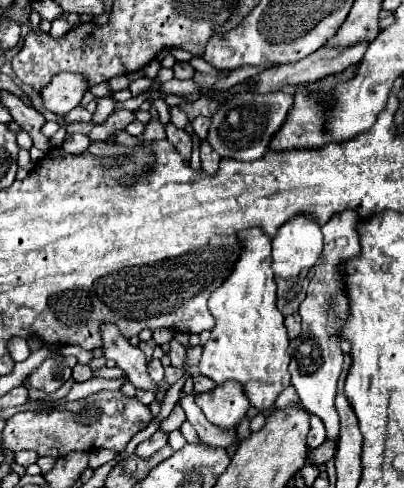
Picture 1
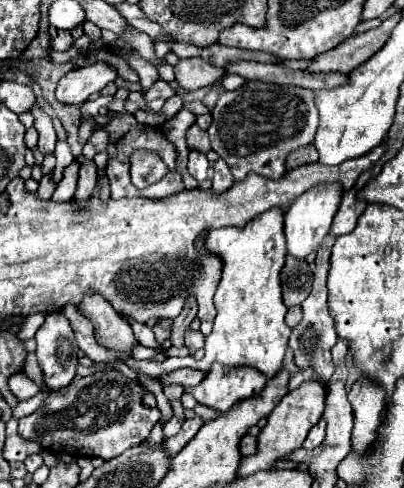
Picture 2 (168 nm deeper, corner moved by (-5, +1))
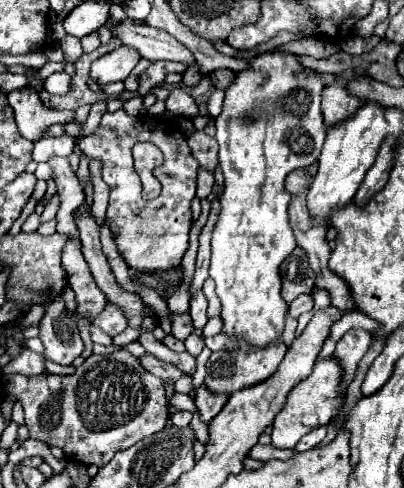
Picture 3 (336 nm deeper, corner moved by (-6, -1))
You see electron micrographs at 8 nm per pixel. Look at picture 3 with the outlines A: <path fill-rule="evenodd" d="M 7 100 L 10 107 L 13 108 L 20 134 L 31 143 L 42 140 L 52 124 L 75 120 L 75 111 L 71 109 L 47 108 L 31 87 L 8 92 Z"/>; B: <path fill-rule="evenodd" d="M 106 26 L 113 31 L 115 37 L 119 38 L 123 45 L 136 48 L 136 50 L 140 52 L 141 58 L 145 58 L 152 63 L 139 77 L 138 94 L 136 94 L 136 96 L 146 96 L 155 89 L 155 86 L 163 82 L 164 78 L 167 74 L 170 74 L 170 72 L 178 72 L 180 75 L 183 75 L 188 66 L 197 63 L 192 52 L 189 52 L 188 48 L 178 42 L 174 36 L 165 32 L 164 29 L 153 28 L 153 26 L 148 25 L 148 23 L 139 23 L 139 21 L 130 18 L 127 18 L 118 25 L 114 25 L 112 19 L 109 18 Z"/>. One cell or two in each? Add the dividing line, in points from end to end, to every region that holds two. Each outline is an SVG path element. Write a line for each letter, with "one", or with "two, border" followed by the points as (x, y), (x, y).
A: one
B: two, border (152, 63), (158, 60), (170, 60), (178, 61), (186, 67)

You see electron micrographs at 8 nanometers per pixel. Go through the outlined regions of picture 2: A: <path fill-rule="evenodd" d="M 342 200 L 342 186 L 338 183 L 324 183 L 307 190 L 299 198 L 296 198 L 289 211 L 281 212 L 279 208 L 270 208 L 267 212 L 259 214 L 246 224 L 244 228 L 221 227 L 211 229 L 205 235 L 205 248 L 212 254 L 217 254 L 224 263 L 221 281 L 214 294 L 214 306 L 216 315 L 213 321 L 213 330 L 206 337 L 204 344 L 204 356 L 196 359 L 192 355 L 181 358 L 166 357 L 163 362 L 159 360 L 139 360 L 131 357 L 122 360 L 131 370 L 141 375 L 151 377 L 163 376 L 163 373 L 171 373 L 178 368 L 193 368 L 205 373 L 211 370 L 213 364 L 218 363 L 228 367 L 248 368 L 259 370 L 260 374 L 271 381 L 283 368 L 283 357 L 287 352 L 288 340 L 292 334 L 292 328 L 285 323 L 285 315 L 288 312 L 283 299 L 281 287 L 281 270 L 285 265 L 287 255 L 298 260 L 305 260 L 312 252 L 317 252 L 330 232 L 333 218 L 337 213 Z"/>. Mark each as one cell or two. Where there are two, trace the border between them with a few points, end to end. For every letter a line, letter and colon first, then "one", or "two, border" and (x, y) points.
A: two, border (284, 213), (283, 233), (285, 248), (288, 254)

